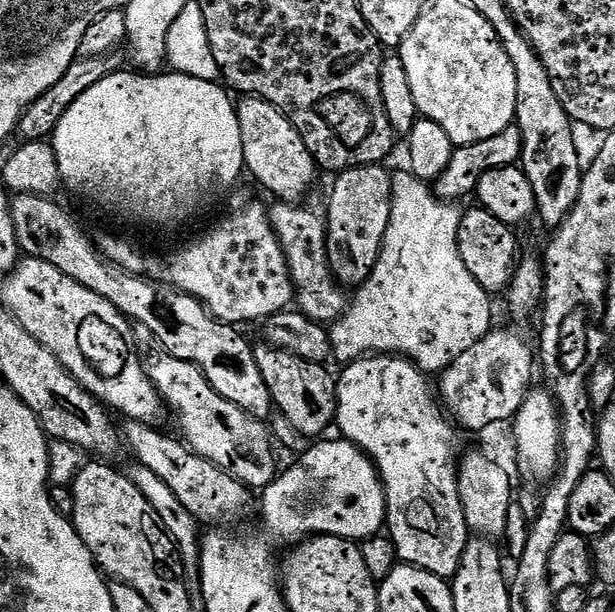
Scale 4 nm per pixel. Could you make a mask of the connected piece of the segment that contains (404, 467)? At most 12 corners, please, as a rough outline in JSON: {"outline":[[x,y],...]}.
{"outline":[[370,355],[335,429],[377,467],[396,560],[452,578],[458,430],[430,378]]}

